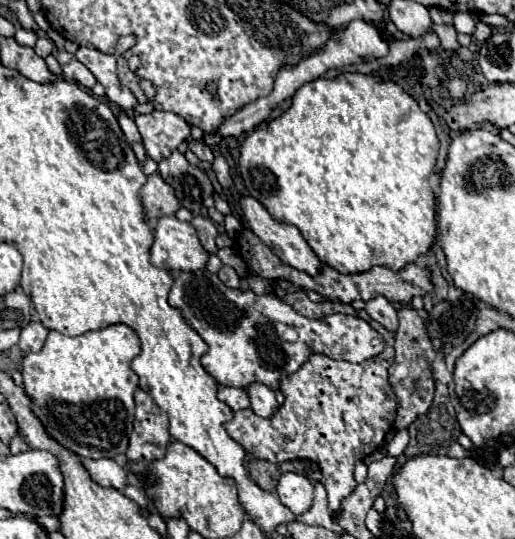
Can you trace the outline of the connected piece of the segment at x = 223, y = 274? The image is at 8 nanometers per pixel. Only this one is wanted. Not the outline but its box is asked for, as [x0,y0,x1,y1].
[218,266,240,288]

